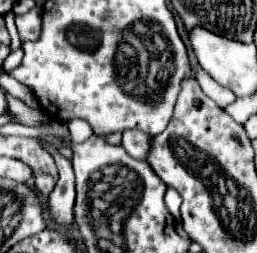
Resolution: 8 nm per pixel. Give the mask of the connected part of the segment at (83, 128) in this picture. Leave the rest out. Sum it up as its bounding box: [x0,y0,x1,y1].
[68,119,92,143]

